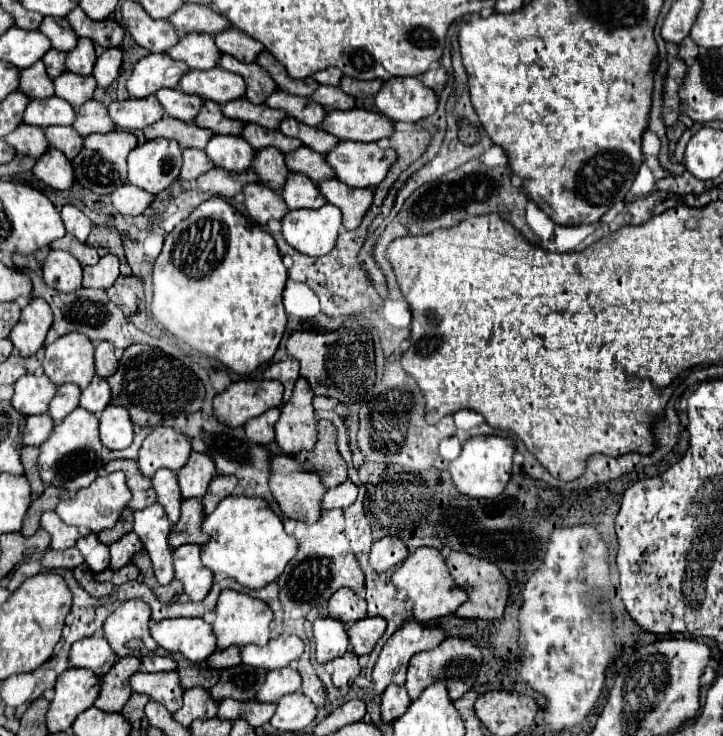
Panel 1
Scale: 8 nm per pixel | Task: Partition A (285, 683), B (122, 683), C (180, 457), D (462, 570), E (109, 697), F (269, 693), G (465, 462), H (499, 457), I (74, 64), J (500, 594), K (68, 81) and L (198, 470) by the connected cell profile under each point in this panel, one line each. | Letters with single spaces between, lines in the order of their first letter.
A F
B E
C
D J
G H
I
K
L

